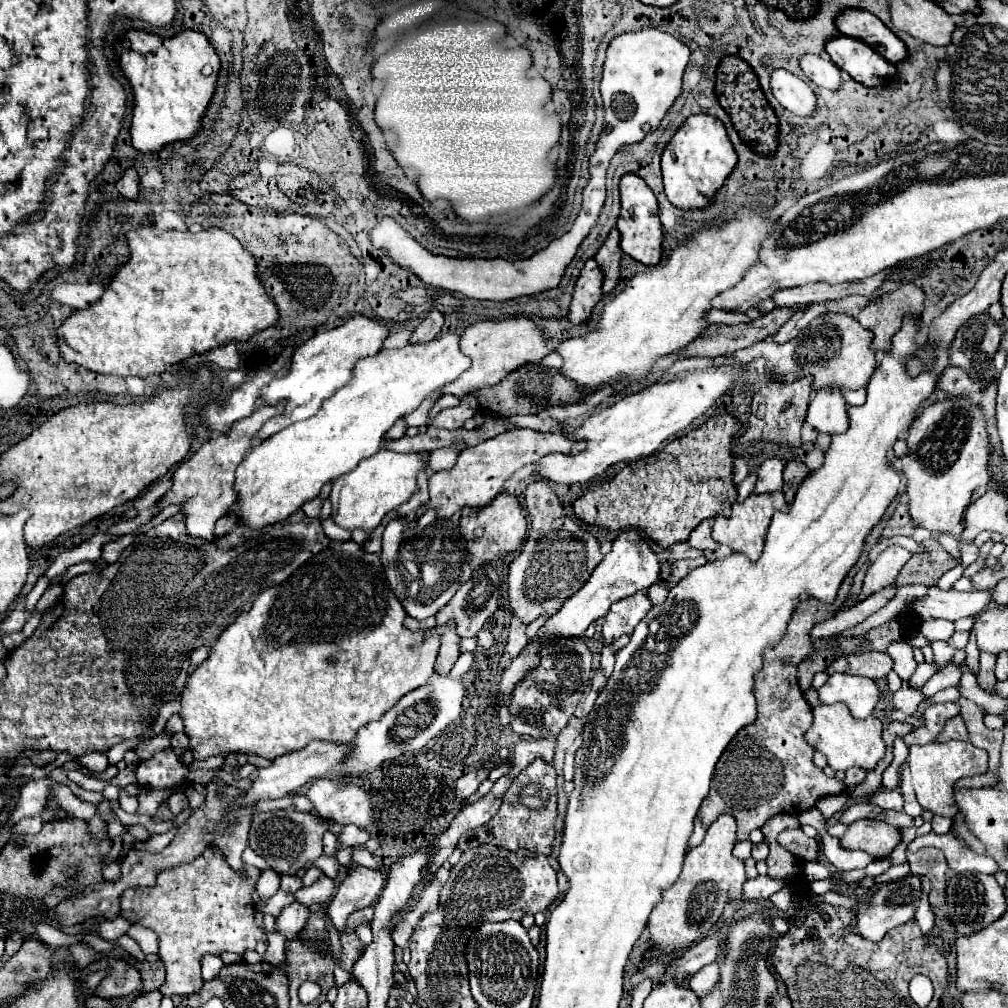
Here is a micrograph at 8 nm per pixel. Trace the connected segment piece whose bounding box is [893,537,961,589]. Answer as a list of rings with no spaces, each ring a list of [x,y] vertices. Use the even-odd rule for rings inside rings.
[[[935,537],[925,539],[921,545],[925,547],[925,553],[915,553],[907,561],[907,565],[897,575],[897,581],[893,583],[895,589],[901,589],[905,585],[915,585],[915,583],[925,585],[925,587],[933,587],[933,585],[937,585],[937,581],[941,579],[943,573],[961,565],[961,561],[951,557],[939,545],[939,541]]]

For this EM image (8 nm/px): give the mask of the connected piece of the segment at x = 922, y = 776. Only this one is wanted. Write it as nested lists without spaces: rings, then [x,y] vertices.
[[[951,739],[947,743],[931,743],[925,747],[913,745],[913,747],[909,747],[907,765],[911,769],[911,783],[913,783],[919,805],[935,815],[955,817],[959,813],[959,809],[953,799],[953,785],[963,777],[987,773],[987,751],[977,749],[971,743],[955,741],[955,739]]]

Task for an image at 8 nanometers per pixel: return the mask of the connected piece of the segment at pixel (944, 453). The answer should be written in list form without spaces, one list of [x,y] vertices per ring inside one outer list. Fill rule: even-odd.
[[[945,397],[923,409],[915,419],[907,437],[909,455],[903,457],[903,473],[907,477],[909,511],[917,525],[951,533],[955,539],[965,531],[963,515],[973,497],[981,497],[989,489],[989,455],[991,443],[987,433],[987,417],[983,407],[967,397]]]

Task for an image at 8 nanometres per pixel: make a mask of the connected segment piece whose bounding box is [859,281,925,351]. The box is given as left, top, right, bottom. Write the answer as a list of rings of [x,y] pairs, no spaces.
[[[899,281],[895,291],[877,295],[859,311],[859,323],[875,333],[871,343],[873,351],[887,351],[891,337],[901,329],[901,317],[905,313],[923,311],[925,293],[909,281]]]

